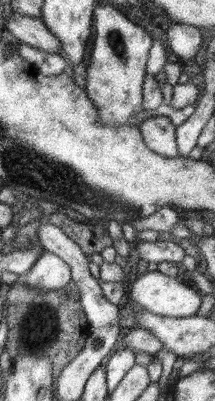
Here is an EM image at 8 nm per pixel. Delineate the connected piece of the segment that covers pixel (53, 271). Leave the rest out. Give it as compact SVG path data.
M44 252L17 281L30 289L60 289L71 280L71 267L55 253Z

